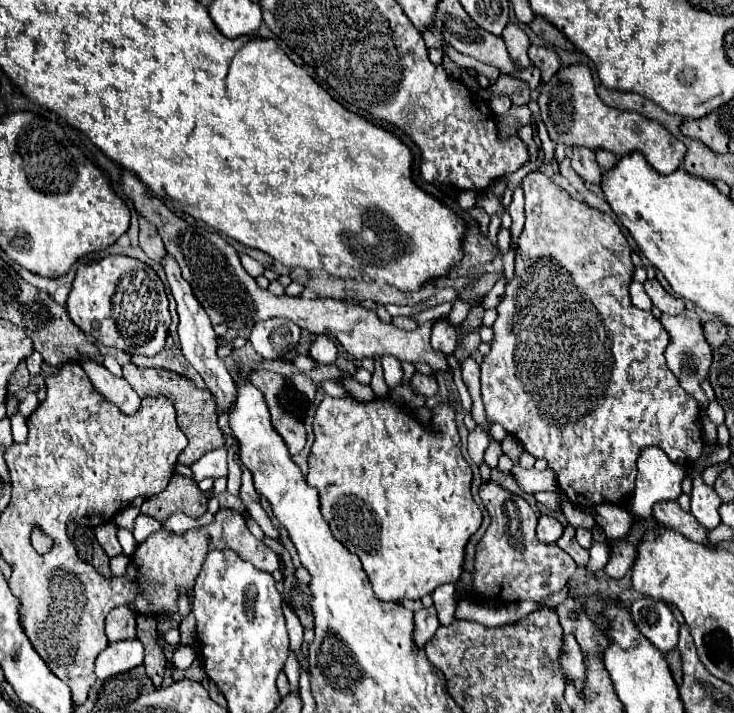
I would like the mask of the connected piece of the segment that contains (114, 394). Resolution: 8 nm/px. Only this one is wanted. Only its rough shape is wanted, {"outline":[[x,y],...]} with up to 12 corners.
{"outline":[[82,362],[94,390],[126,416],[142,400],[124,378]]}

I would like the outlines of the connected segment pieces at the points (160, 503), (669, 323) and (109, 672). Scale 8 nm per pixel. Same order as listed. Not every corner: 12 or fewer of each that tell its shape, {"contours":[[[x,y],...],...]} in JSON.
{"contours":[[[174,474],[140,512],[166,522],[174,512],[200,518],[208,496],[192,478]],[[692,310],[662,314],[666,362],[702,408],[712,348]],[[138,640],[110,642],[96,658],[106,680],[142,664]]]}

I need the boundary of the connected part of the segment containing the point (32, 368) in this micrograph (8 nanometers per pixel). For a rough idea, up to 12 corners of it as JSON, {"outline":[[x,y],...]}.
{"outline":[[38,352],[24,358],[32,376],[40,374],[42,358]]}

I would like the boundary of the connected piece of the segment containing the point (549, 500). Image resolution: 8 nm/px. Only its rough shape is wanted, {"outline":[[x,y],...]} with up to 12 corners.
{"outline":[[557,491],[534,494],[535,499],[553,511],[559,508]]}

